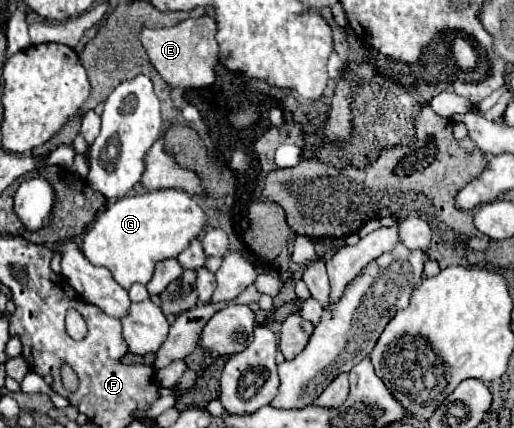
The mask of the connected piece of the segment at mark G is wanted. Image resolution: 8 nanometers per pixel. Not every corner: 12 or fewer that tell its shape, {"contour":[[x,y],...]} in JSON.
{"contour":[[183,191],[107,205],[83,255],[129,289],[205,225]]}

